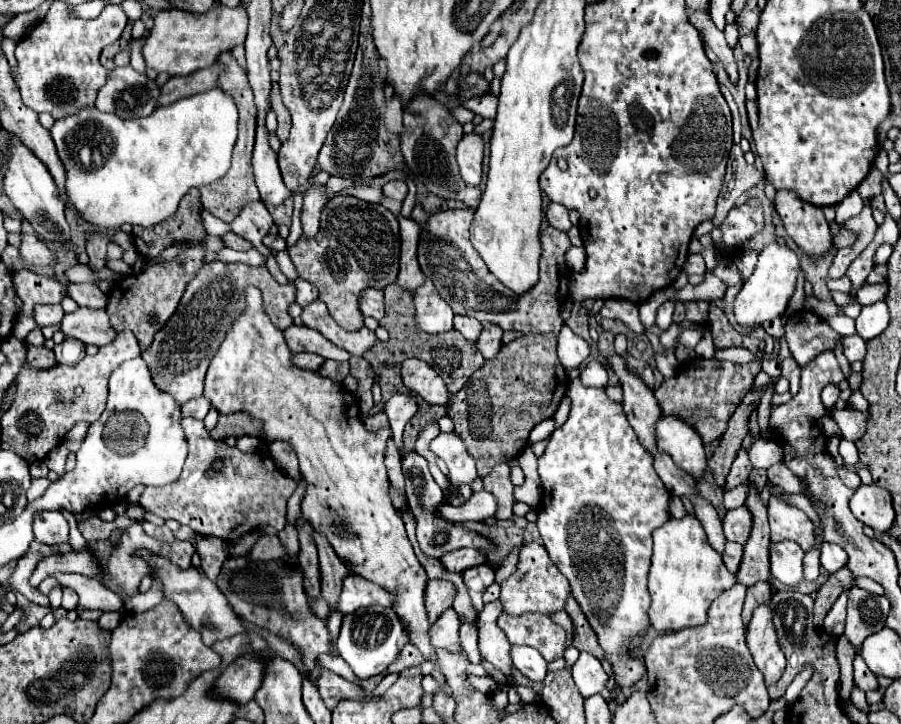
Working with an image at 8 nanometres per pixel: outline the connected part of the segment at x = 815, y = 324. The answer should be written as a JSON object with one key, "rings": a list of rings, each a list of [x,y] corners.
{"rings":[[[801,311],[789,317],[785,325],[785,339],[789,343],[789,351],[799,365],[809,363],[825,349],[833,349],[841,339],[829,323],[815,315],[813,311]]]}

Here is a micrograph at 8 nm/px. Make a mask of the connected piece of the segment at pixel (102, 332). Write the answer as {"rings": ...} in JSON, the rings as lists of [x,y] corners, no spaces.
{"rings":[[[79,307],[73,313],[67,313],[61,323],[65,337],[75,337],[87,345],[107,345],[115,339],[115,331],[109,329],[109,317],[105,309],[87,309]]]}

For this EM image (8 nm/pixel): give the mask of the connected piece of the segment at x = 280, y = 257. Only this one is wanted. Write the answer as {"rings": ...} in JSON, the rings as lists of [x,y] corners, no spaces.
{"rings":[[[279,251],[279,253],[275,255],[275,259],[277,259],[283,275],[285,275],[289,281],[299,279],[299,273],[297,273],[297,269],[295,269],[295,265],[293,265],[293,261],[291,261],[291,257],[289,257],[287,251]]]}

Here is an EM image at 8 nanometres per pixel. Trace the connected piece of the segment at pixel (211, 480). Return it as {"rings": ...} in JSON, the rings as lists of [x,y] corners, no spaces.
{"rings":[[[187,417],[181,421],[181,427],[189,443],[181,477],[163,487],[147,487],[139,497],[139,505],[163,519],[189,525],[199,535],[225,541],[235,541],[259,525],[273,525],[277,531],[283,531],[287,523],[287,499],[297,485],[265,453],[243,453],[225,441],[211,439],[203,421]]]}

